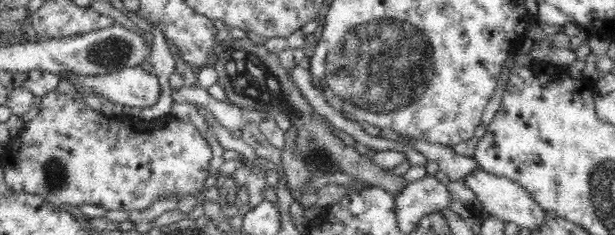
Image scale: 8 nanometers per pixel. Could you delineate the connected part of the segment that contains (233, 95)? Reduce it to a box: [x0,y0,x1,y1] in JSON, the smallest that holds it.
[213,37,407,196]

